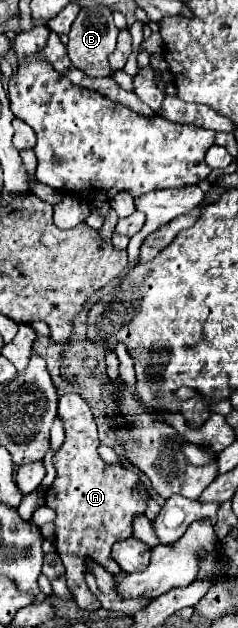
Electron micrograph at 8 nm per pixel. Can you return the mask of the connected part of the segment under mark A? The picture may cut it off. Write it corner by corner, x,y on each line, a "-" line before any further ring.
79,395
59,397
59,419
65,429
65,443
53,457
57,477
45,493
45,505
57,513
53,521
55,549
67,569
67,587
75,595
75,603
81,609
97,611
101,609
101,603
97,603
97,597
85,583
87,561
91,559
93,563
103,565
113,575
121,571
111,557
111,547
115,541
133,535
133,519
145,513
147,499
137,489
137,473
121,469
121,465
107,465
99,457
97,423
91,409

